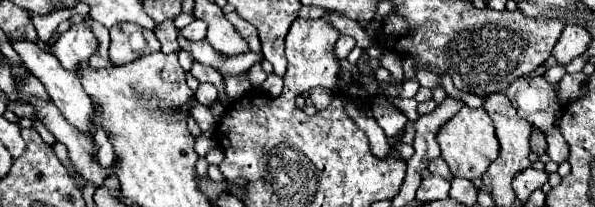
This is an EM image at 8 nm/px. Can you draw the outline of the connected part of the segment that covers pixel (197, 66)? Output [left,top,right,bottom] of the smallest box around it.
[191,63,231,107]

